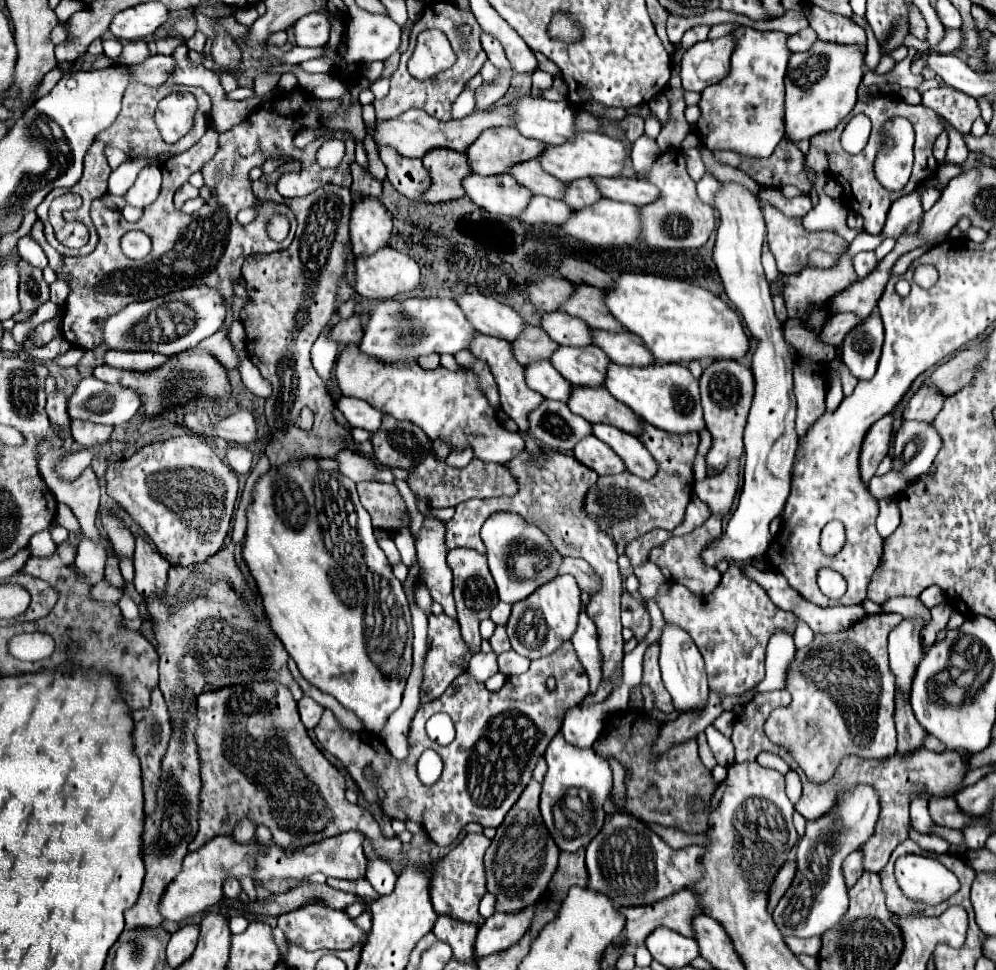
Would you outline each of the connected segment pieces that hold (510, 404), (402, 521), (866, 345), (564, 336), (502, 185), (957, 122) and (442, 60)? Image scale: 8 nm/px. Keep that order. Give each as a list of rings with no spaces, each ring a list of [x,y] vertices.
[[[476,334],[472,346],[470,346],[472,354],[476,354],[476,358],[480,360],[486,360],[488,366],[492,368],[492,374],[496,378],[496,384],[498,384],[498,390],[500,390],[500,402],[502,402],[502,410],[518,424],[520,430],[528,430],[528,414],[532,410],[536,410],[540,404],[542,404],[542,394],[530,390],[526,386],[526,380],[524,380],[524,366],[518,364],[518,360],[514,358],[514,352],[512,352],[512,346],[510,342],[502,342],[498,338],[490,338],[490,336],[482,336],[482,334]]]
[[[362,482],[358,484],[358,494],[362,506],[372,516],[374,528],[382,528],[386,532],[398,532],[400,528],[410,526],[410,512],[396,484]]]
[[[870,318],[870,336],[862,336],[862,340],[844,340],[842,360],[858,380],[870,380],[876,374],[882,342],[884,328],[880,318]]]
[[[560,310],[542,314],[542,328],[560,346],[582,348],[592,344],[592,328],[584,320]]]
[[[472,174],[464,182],[466,196],[478,204],[480,208],[492,212],[492,214],[504,214],[504,216],[518,216],[532,200],[532,192],[518,184],[518,180],[510,174],[500,176],[480,176]]]
[[[938,86],[926,90],[922,94],[922,104],[936,110],[962,134],[968,134],[972,122],[980,116],[976,100],[968,94],[960,94],[950,86]]]
[[[425,30],[418,35],[413,55],[408,61],[409,73],[418,80],[432,78],[434,74],[450,68],[456,54],[448,38],[440,30]]]

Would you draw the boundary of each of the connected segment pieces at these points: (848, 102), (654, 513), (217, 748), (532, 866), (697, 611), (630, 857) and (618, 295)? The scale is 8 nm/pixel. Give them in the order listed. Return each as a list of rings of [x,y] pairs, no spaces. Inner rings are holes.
[[[816,40],[810,50],[794,52],[786,70],[784,126],[790,140],[810,140],[814,134],[832,130],[856,104],[856,90],[864,76],[864,52],[858,44]]]
[[[644,422],[644,430],[640,434],[640,440],[646,444],[646,448],[652,456],[660,458],[660,474],[656,474],[652,480],[640,480],[638,476],[634,476],[630,472],[622,472],[618,476],[600,476],[598,482],[586,492],[586,498],[584,498],[584,508],[586,508],[588,518],[594,520],[600,526],[600,530],[610,534],[614,544],[618,544],[618,542],[628,544],[654,528],[674,530],[682,522],[686,506],[692,498],[692,490],[690,490],[690,480],[694,484],[692,462],[696,456],[696,448],[700,444],[700,436],[698,434],[666,434],[664,430],[658,430],[654,426],[646,426],[646,422]]]
[[[252,682],[224,690],[202,692],[196,698],[194,740],[200,756],[200,814],[198,834],[190,852],[214,836],[232,834],[238,820],[248,816],[272,830],[274,842],[298,848],[324,838],[360,830],[372,840],[380,858],[404,862],[402,842],[386,838],[372,814],[346,800],[346,780],[312,744],[300,722],[296,702],[278,682]]]
[[[532,778],[526,790],[522,792],[522,798],[506,814],[502,826],[498,826],[498,832],[490,848],[486,850],[484,866],[486,866],[486,878],[488,878],[488,892],[492,892],[498,898],[496,910],[500,912],[522,910],[528,904],[534,904],[536,900],[540,900],[558,866],[560,850],[554,844],[540,816],[538,802],[540,802],[540,784]]]
[[[652,562],[636,566],[634,574],[640,580],[639,592],[643,599],[658,602],[664,620],[692,636],[704,656],[706,672],[710,676],[710,690],[720,696],[740,696],[760,684],[764,680],[764,654],[770,636],[776,630],[786,630],[788,634],[794,634],[796,630],[796,616],[774,606],[766,590],[746,578],[736,564],[722,574],[718,588],[714,588],[708,596],[696,596],[686,590],[686,586],[678,586],[677,582],[668,580]],[[660,584],[668,586],[668,594],[657,593]]]
[[[614,814],[586,848],[586,866],[590,874],[588,888],[608,894],[616,906],[654,904],[700,882],[704,878],[704,854],[706,848],[702,846],[674,850],[640,820]]]
[[[624,272],[616,278],[614,288],[604,294],[614,318],[646,342],[658,364],[686,364],[702,358],[742,360],[748,352],[748,336],[736,310],[696,284]]]

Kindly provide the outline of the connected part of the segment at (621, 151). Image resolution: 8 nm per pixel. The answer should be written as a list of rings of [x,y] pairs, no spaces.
[[[578,132],[574,142],[562,144],[562,146],[550,146],[546,154],[542,154],[540,162],[548,174],[554,174],[562,182],[572,182],[578,178],[598,178],[598,176],[616,178],[624,170],[626,156],[628,156],[628,150],[620,140],[610,138],[606,134],[596,134],[596,132]]]

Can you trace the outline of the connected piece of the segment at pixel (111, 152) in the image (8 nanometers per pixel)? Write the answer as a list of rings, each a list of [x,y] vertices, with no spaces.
[[[106,148],[106,156],[108,156],[108,164],[110,164],[110,168],[112,168],[112,170],[114,170],[114,168],[118,168],[120,164],[124,164],[124,162],[128,162],[128,160],[130,160],[124,152],[114,150],[114,148]]]

